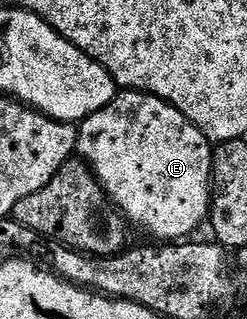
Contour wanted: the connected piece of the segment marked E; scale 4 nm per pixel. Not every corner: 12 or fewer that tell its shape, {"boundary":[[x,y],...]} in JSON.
{"boundary":[[143,91],[79,120],[115,210],[188,237],[210,215],[210,151]]}

